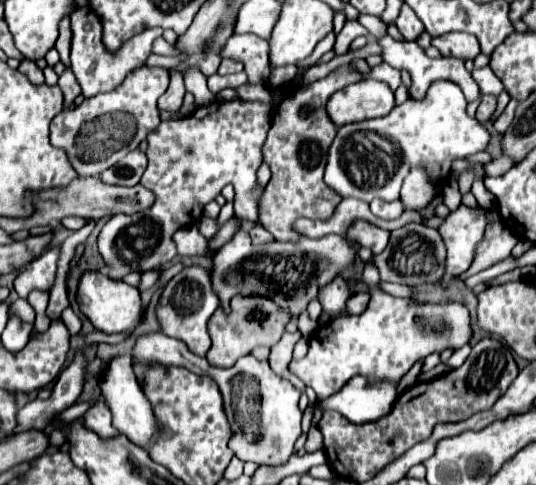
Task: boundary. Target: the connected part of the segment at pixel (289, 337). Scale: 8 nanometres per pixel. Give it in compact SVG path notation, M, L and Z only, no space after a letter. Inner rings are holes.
M285 334L285 338L281 338L281 342L271 348L269 366L271 366L277 374L281 374L285 380L293 382L293 386L297 386L299 390L303 390L303 382L301 382L299 378L295 378L295 376L289 372L289 368L287 368L289 360L291 360L291 356L293 356L293 346L295 346L297 338L299 338L299 334Z

